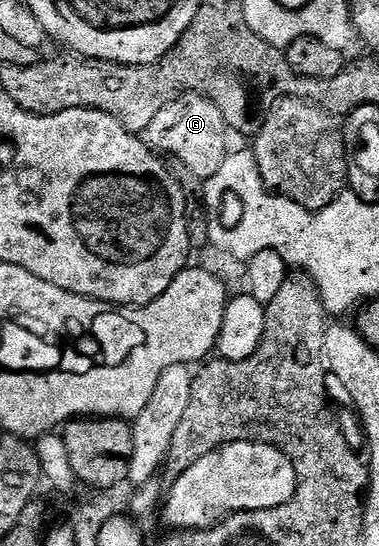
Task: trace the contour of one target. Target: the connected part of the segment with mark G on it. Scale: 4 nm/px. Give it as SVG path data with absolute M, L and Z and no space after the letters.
M184 93L162 107L158 115L154 115L150 127L144 129L142 140L157 154L165 158L173 157L174 160L181 161L194 176L207 179L220 170L230 152L228 136L228 124L224 122L222 111L218 111L213 101L197 93Z

